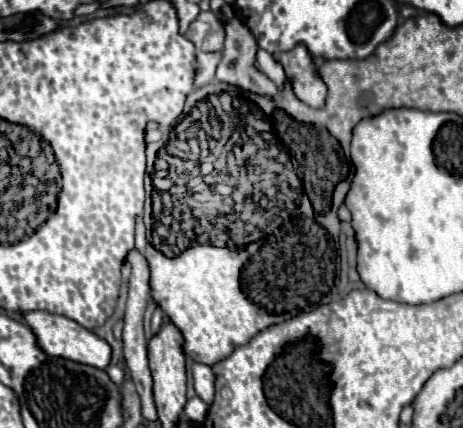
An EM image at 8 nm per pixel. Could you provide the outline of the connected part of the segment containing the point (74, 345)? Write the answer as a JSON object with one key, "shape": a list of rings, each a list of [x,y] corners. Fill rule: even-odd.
{"shape":[[[32,311],[32,313],[24,313],[26,323],[30,325],[30,329],[34,331],[38,345],[52,357],[64,357],[64,359],[72,359],[76,363],[84,363],[84,365],[92,365],[98,369],[106,369],[112,361],[112,347],[108,345],[108,341],[104,341],[102,337],[98,337],[96,333],[88,331],[86,327],[78,325],[76,321],[62,317],[62,315],[50,315],[46,311]]]}

